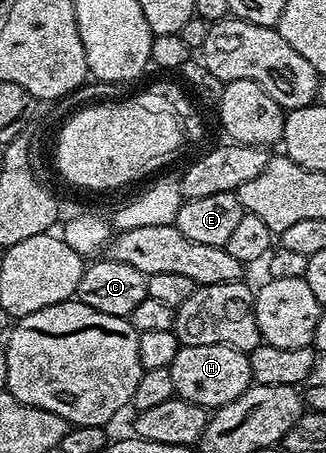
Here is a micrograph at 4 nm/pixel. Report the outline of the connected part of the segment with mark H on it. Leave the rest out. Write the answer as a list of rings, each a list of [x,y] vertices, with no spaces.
[[[229,345],[180,346],[170,369],[176,396],[208,409],[229,405],[229,401],[241,397],[241,393],[245,393],[253,383],[248,352],[239,351]]]

